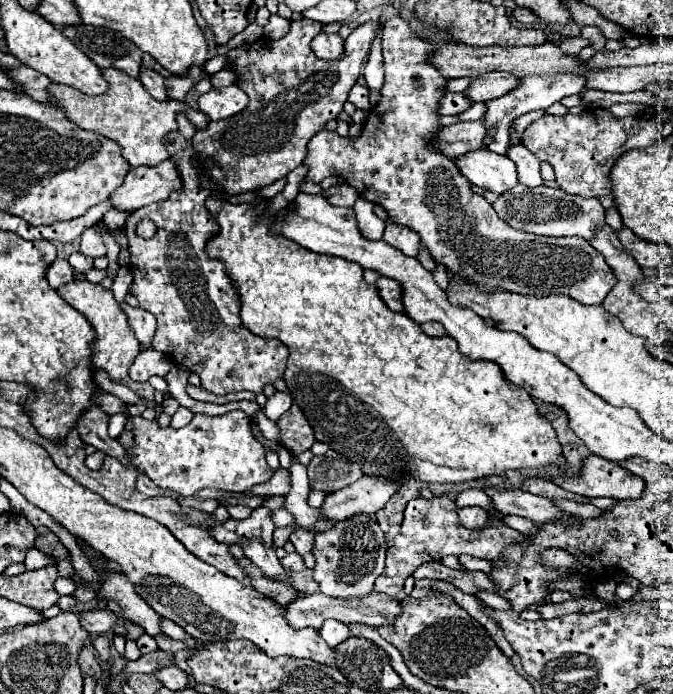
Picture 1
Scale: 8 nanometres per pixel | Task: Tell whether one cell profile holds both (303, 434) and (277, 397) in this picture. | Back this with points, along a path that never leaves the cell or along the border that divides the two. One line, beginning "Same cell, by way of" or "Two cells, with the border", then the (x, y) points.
Two cells, with the border (276, 422), (281, 418), (281, 415), (284, 415), (291, 408), (291, 405), (294, 402)

